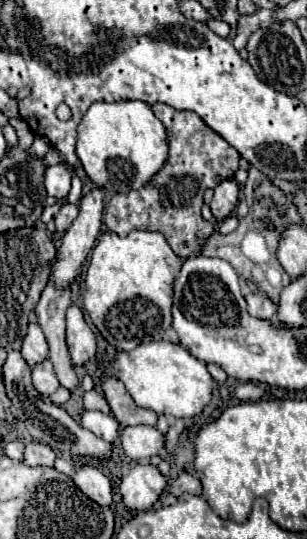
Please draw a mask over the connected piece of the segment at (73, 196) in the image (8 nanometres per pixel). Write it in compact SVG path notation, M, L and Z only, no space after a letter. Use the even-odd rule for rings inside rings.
M72 171L71 190L66 197L66 203L77 204L82 197L82 187L83 184L81 179L77 176L75 171Z

